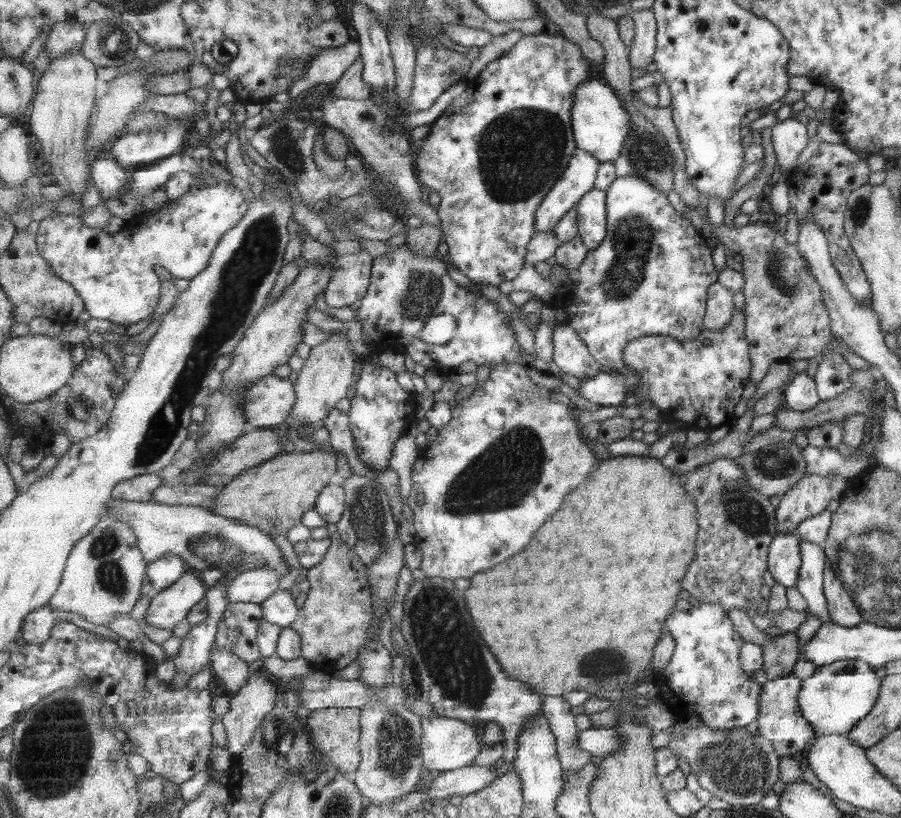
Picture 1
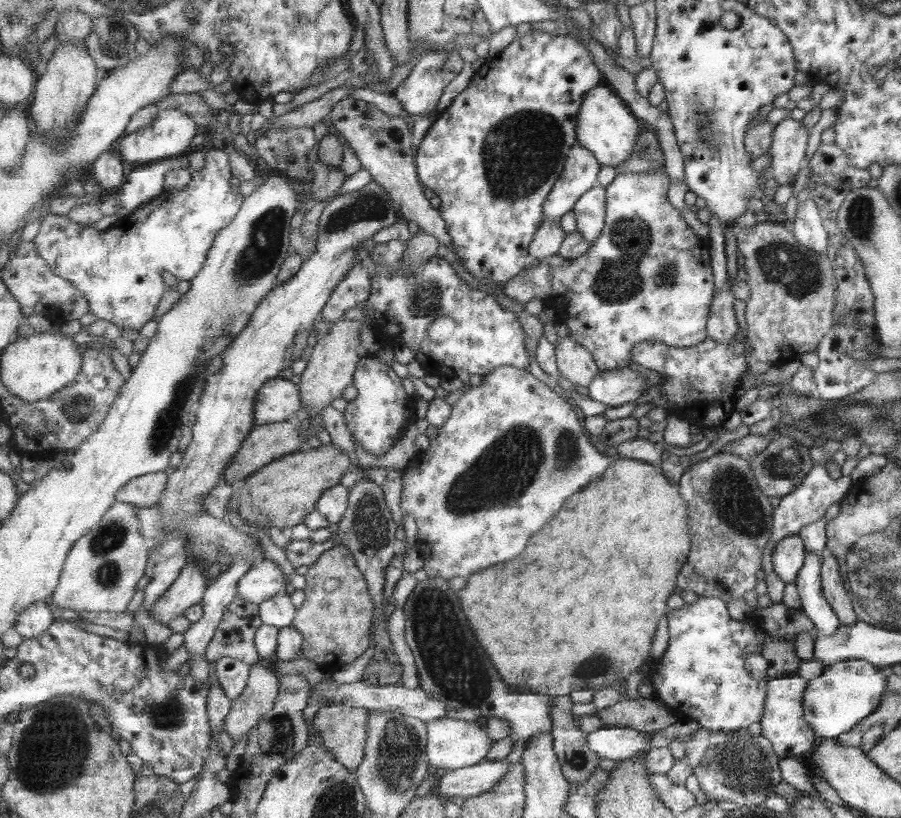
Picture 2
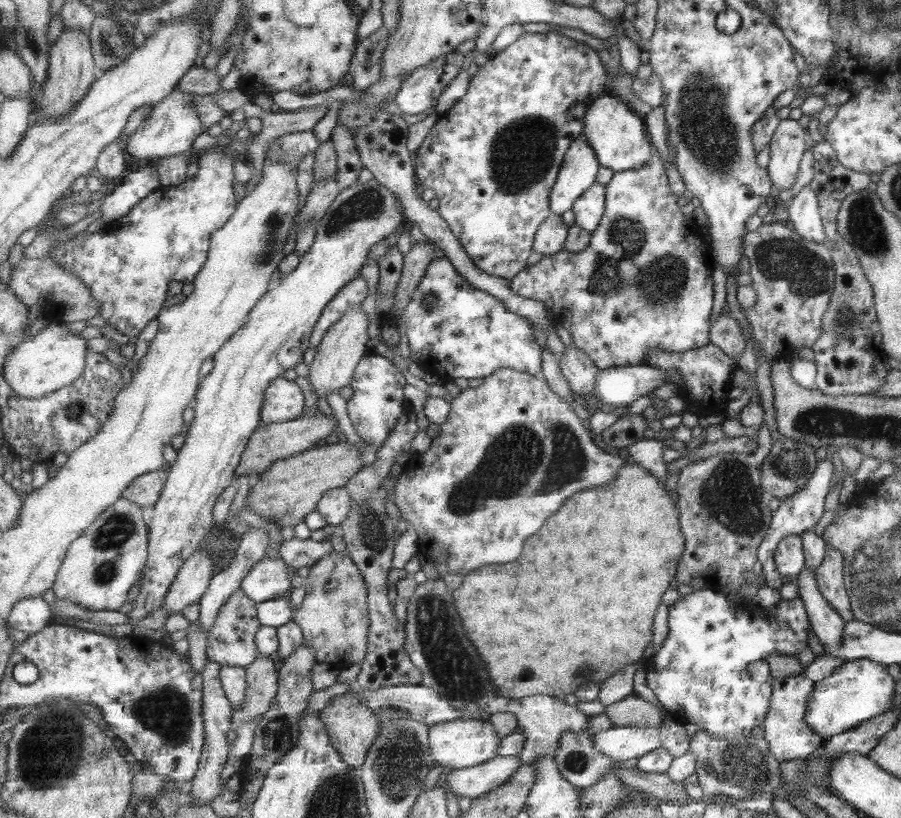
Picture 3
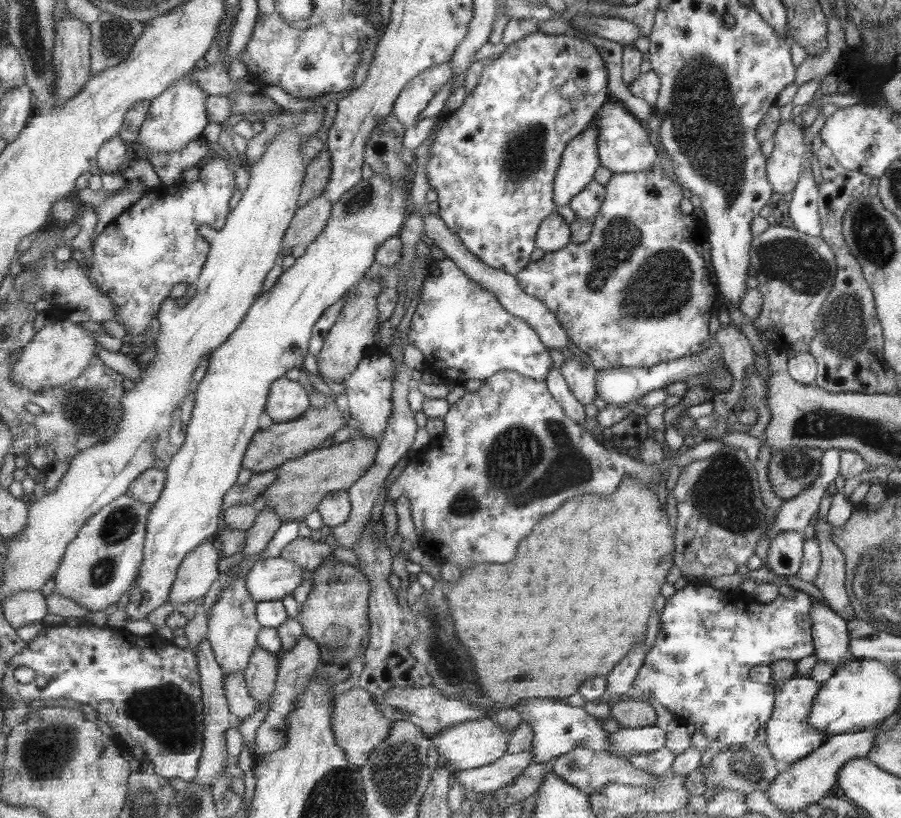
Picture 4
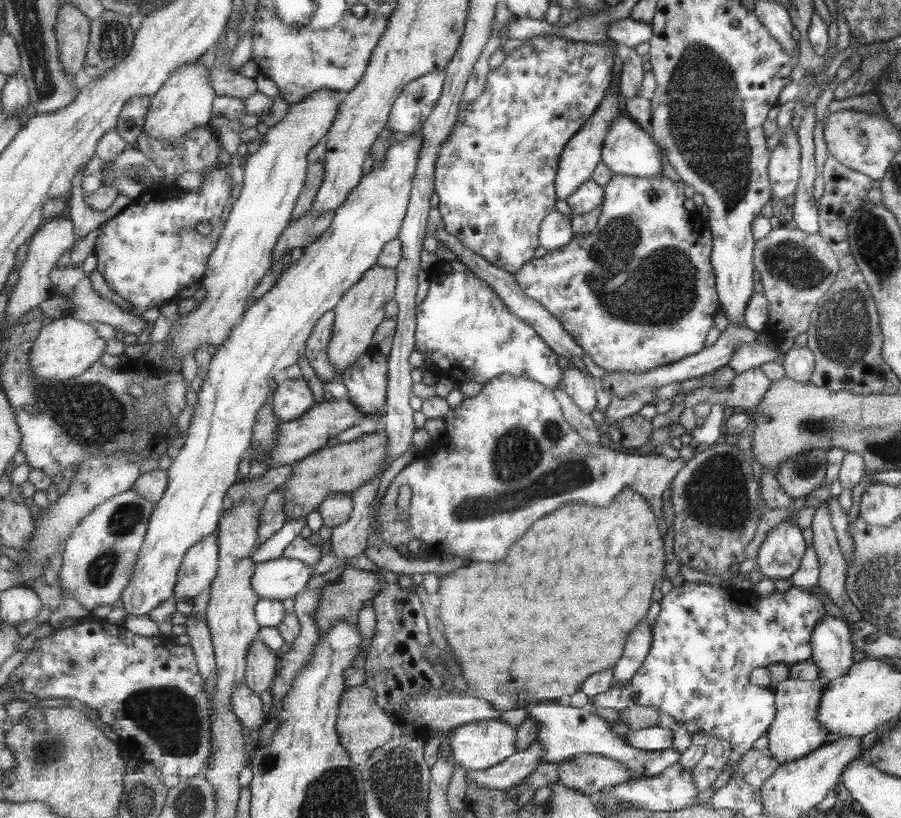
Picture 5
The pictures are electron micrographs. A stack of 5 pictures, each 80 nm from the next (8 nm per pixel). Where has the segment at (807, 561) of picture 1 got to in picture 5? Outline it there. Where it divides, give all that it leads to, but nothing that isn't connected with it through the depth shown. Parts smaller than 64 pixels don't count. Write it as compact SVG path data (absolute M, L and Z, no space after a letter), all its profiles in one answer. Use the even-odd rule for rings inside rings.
M826 613L813 627L811 647L811 659L828 681L845 674L854 661L848 624Z

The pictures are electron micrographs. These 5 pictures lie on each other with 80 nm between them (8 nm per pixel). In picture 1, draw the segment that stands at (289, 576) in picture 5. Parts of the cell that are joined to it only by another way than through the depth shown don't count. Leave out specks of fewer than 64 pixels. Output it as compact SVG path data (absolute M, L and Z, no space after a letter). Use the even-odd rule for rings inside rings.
M271 567L257 568L237 575L226 586L229 603L261 604L279 589L280 576Z

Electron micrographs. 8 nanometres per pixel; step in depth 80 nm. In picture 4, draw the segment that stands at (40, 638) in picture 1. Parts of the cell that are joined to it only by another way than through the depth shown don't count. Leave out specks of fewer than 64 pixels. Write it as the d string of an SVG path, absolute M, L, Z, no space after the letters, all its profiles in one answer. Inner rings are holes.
M22 590L3 602L5 618L17 630L35 625L42 628L45 616L50 614L47 601L40 590Z

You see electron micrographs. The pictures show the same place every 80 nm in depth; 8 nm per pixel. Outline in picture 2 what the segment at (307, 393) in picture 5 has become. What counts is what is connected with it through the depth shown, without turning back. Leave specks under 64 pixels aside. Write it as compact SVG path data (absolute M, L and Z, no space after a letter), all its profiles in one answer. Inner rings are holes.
M272 378L256 394L255 426L280 423L294 419L295 412L302 407L300 388L289 379Z

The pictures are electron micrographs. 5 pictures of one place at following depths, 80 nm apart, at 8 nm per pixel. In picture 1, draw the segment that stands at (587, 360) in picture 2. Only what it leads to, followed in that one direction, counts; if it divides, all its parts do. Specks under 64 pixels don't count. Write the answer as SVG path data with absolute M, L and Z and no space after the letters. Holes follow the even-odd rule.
M567 322L558 324L554 330L553 360L561 372L578 379L590 379L601 372L600 362L592 355L584 338Z

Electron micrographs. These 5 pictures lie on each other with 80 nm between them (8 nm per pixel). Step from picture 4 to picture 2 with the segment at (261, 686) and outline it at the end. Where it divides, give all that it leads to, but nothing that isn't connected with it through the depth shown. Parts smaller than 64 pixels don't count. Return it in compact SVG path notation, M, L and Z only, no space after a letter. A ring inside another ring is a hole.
M253 665L248 688L232 701L231 712L225 719L224 730L232 737L233 744L243 740L273 710L279 694L280 675L265 666Z

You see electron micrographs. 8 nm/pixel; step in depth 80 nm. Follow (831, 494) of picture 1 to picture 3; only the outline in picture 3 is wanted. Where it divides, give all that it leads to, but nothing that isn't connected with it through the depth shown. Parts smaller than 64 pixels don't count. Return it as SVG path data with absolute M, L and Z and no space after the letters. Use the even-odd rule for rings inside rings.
M820 454L818 464L813 472L811 478L809 478L806 486L801 488L801 491L795 492L792 496L789 496L781 500L779 507L774 511L772 527L769 528L765 539L761 541L761 545L758 550L758 560L761 564L761 572L763 582L762 584L772 588L773 590L779 589L782 585L780 574L777 572L774 563L774 551L777 544L781 539L790 535L801 535L805 531L812 530L817 524L819 518L823 515L823 501L829 491L835 486L833 465L830 461L831 456L826 457Z

